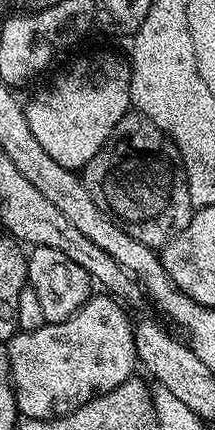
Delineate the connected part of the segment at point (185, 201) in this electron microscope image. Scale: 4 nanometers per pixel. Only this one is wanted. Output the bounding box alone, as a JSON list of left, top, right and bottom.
[81,112,193,248]

